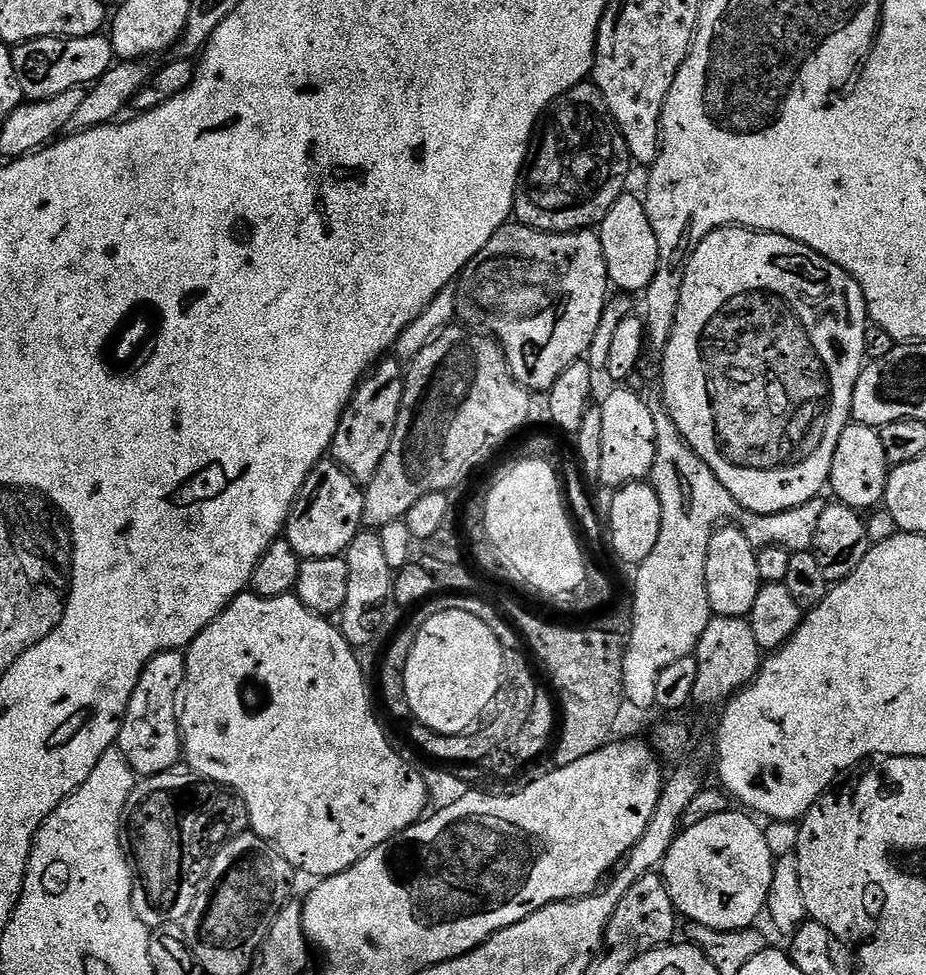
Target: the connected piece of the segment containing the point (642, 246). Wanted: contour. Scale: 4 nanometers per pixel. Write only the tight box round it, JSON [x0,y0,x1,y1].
[598,190,658,294]

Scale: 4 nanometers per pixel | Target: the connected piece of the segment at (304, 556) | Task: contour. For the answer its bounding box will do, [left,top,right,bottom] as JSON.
[286,458,364,561]

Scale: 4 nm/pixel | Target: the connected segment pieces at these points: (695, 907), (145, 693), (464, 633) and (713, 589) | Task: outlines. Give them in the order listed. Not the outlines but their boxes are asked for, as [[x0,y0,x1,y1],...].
[[662,811,774,932],[118,652,186,777],[404,610,505,736],[706,526,762,618]]

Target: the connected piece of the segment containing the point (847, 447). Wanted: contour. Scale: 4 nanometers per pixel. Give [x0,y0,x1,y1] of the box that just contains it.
[828,422,890,510]

